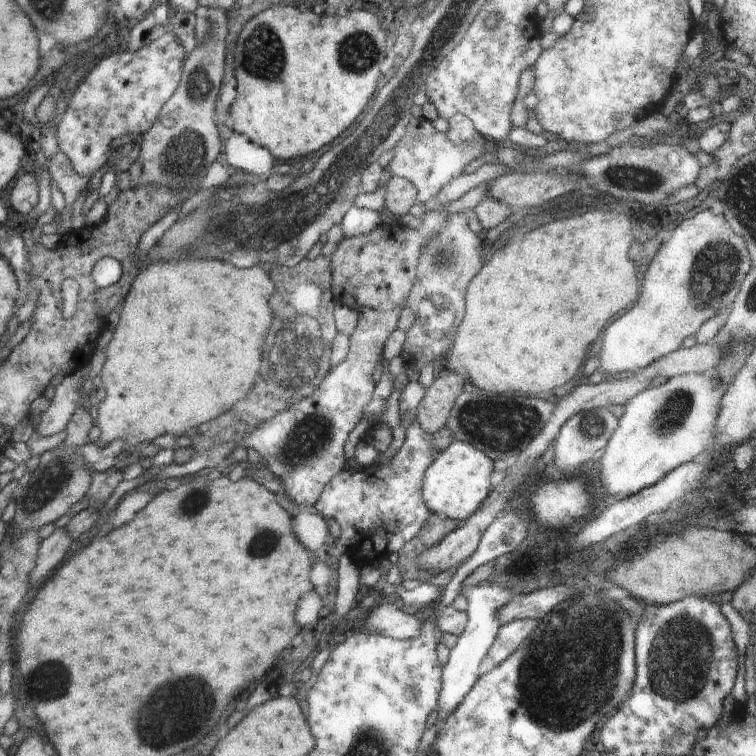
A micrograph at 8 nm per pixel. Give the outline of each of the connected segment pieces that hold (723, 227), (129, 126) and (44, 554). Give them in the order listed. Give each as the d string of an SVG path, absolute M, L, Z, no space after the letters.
M707 209L684 220L652 258L644 274L642 292L636 304L604 330L598 369L606 372L608 379L620 379L678 350L684 338L692 336L704 322L732 304L751 265L745 240L730 228L724 215Z
M164 33L160 37L147 39L144 45L135 51L116 50L116 54L104 58L84 79L81 85L70 96L65 114L58 117L57 137L58 148L69 159L74 172L80 176L94 176L108 160L108 152L112 149L112 142L126 133L145 133L158 118L160 109L178 88L185 48L175 33Z
M64 527L55 529L48 538L42 540L39 546L36 566L30 574L31 588L44 580L66 556L66 552L72 548L74 540Z

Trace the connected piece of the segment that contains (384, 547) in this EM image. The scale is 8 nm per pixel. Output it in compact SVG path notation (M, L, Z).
M414 421L405 432L405 439L397 452L386 465L364 467L359 473L352 473L344 468L343 472L333 476L326 484L315 507L326 520L333 518L340 525L341 540L345 552L353 559L358 560L361 566L371 566L374 562L381 562L390 553L396 552L411 541L423 527L428 515L432 512L422 498L422 481L425 470L436 460L439 450L433 444L433 435L422 429Z

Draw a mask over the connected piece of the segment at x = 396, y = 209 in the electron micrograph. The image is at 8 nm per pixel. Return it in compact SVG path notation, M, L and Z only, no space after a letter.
M388 176L383 183L385 187L385 208L400 218L408 214L411 206L418 203L416 187L405 178Z

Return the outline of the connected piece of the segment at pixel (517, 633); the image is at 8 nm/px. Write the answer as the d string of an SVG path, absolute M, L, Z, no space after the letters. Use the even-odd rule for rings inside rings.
M537 619L515 620L502 625L497 632L497 637L488 651L488 658L494 664L500 664L508 658L528 638L536 628Z

